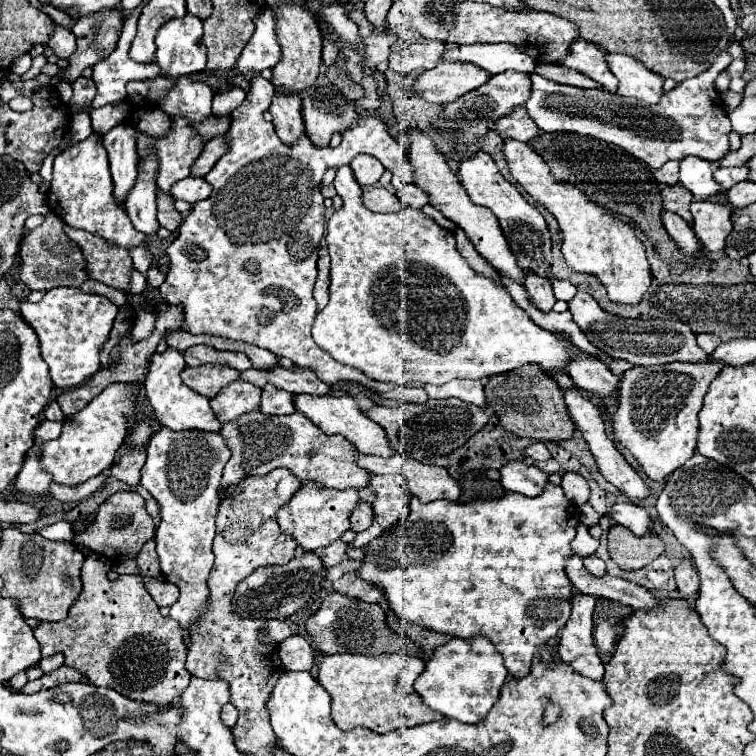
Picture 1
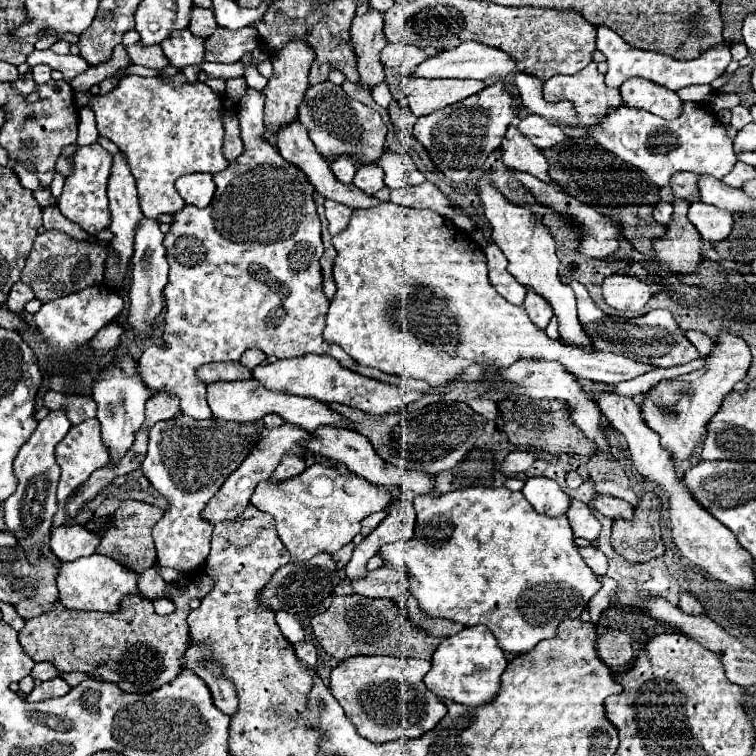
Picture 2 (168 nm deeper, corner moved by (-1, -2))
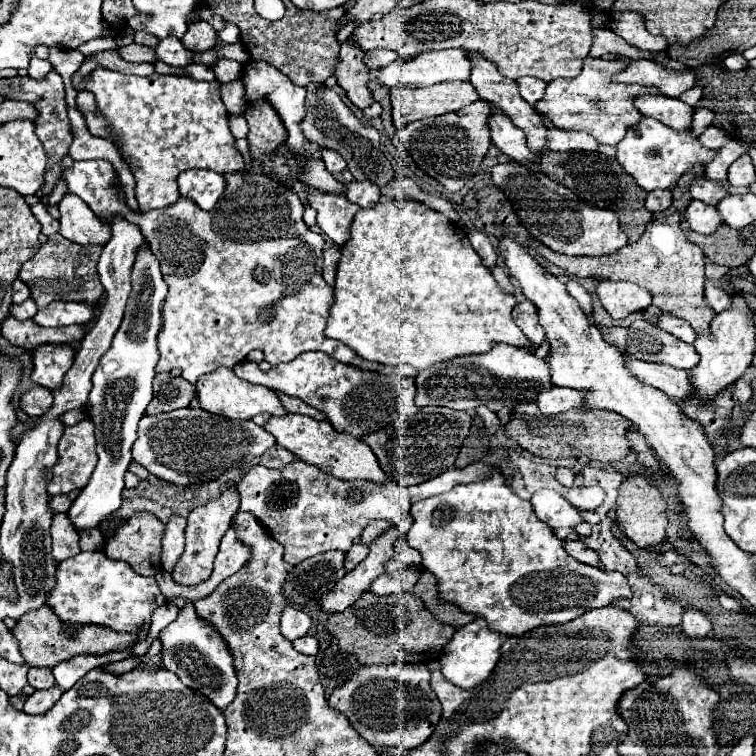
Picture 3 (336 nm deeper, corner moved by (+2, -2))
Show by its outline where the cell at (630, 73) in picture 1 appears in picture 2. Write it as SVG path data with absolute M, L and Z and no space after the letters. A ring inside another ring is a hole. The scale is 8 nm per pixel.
M632 77L624 81L620 93L628 107L646 109L664 119L674 119L682 107L682 99L674 91L642 77Z

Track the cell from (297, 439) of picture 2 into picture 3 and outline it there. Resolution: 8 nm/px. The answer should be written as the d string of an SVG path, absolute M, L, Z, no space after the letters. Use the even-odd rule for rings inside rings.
M239 477L231 483L229 489L225 489L221 493L221 497L209 501L203 507L197 507L189 513L187 529L185 529L185 551L181 555L181 561L177 561L177 565L173 569L175 583L185 585L185 587L193 587L193 585L199 585L199 583L209 579L209 575L213 571L213 559L219 551L220 541L225 535L225 529L229 529L231 517L239 511L239 495L237 495L237 489L235 489L237 481L239 481Z

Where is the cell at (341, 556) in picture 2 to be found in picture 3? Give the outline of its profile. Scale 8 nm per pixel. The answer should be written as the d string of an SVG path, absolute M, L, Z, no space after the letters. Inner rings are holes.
M353 545L349 551L347 551L347 559L345 559L345 569L347 571L351 571L359 561L363 561L365 557L367 557L367 553L369 553L369 547L365 547L365 545Z

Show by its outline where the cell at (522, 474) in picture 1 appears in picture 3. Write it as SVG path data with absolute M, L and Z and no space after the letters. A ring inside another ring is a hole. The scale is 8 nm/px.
M543 489L537 491L531 499L533 509L537 513L537 517L547 523L551 529L559 529L559 527L577 527L579 523L583 523L583 517L579 515L579 511L559 493L551 491L551 489Z

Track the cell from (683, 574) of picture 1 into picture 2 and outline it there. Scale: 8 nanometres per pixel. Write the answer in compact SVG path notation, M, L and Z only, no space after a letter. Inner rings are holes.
M684 591L684 593L680 593L680 605L678 605L684 613L688 613L688 615L700 615L700 613L704 613L704 607L702 607L702 603L698 601L698 597L694 595L694 593L690 593L690 591Z

